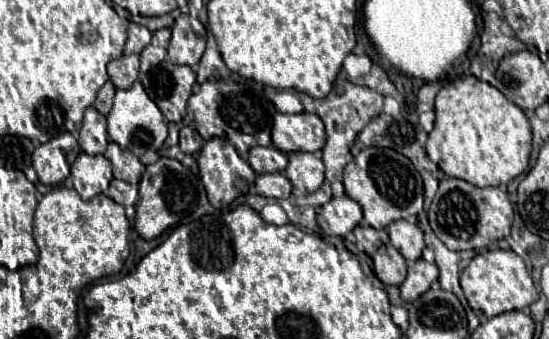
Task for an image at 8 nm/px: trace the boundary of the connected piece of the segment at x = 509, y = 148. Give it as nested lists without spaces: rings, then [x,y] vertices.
[[[473,75],[447,83],[445,87],[441,87],[441,91],[435,97],[435,115],[437,115],[437,119],[435,119],[433,131],[429,133],[427,155],[449,177],[469,181],[475,187],[491,187],[491,185],[493,187],[503,187],[527,169],[529,153],[531,153],[531,125],[529,125],[529,119],[525,117],[525,113],[515,103],[511,103],[493,85],[481,81]]]

